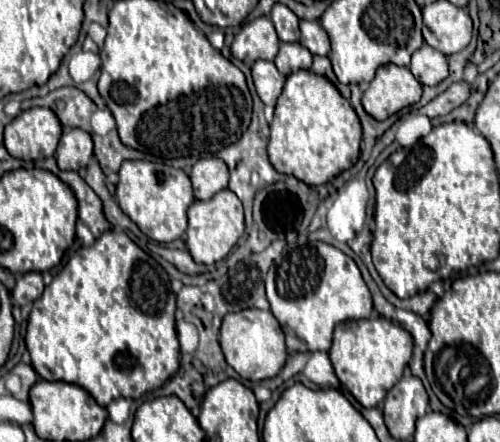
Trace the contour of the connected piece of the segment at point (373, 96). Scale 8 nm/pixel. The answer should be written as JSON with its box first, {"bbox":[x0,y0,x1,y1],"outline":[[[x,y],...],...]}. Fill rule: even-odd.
{"bbox":[362,64,422,120],"outline":[[[384,64],[376,70],[374,80],[362,96],[362,106],[376,120],[386,120],[404,106],[418,102],[422,84],[404,66]]]}

